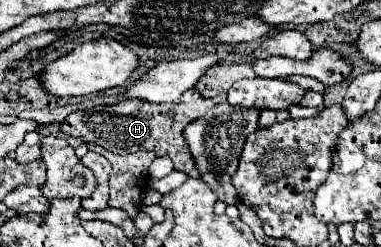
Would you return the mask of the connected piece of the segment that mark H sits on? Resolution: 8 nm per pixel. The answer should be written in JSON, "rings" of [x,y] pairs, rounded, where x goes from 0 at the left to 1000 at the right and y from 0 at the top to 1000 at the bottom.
{"rings":[[[501,360],[475,385],[475,401],[454,425],[438,417],[391,417],[391,409],[318,409],[302,425],[255,425],[223,449],[186,457],[165,498],[160,530],[202,555],[223,579],[255,579],[307,628],[323,619],[354,619],[354,611],[402,611],[412,636],[444,636],[459,668],[459,692],[491,700],[496,717],[522,717],[522,692],[512,676],[512,652],[501,636],[501,611],[491,603],[491,579],[480,563],[480,522],[533,474],[549,441],[570,417],[585,417],[596,393],[575,385],[559,401],[538,401],[522,385],[517,360]]]}

